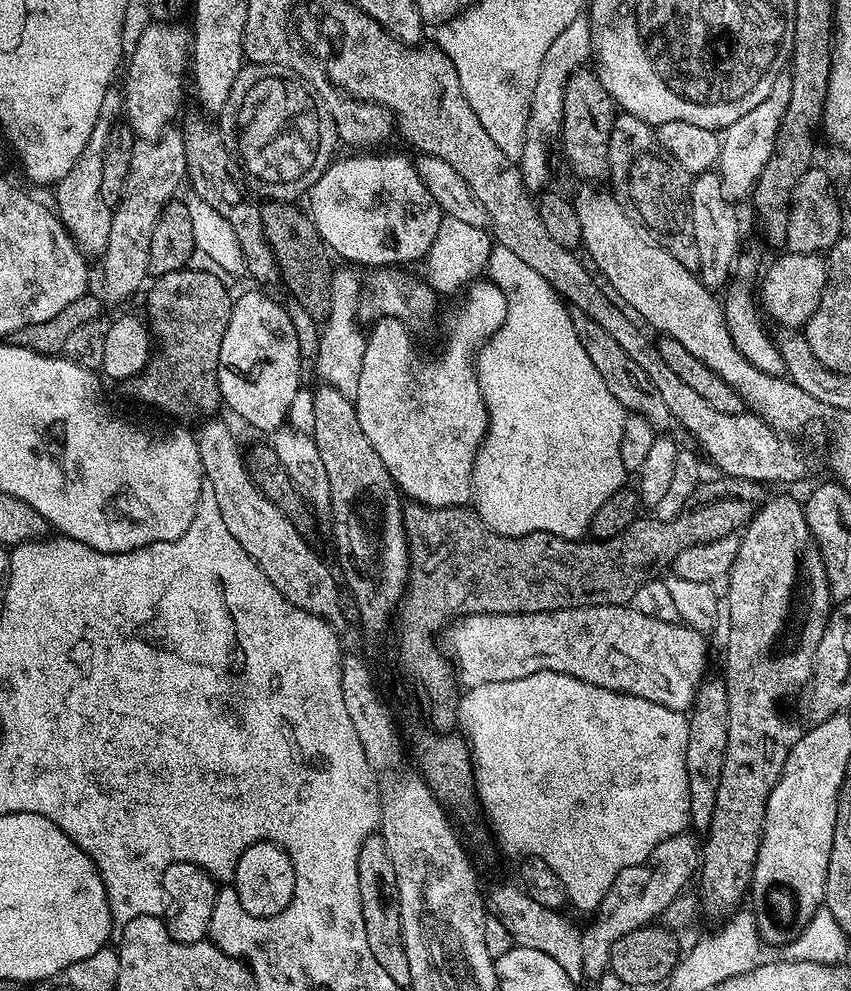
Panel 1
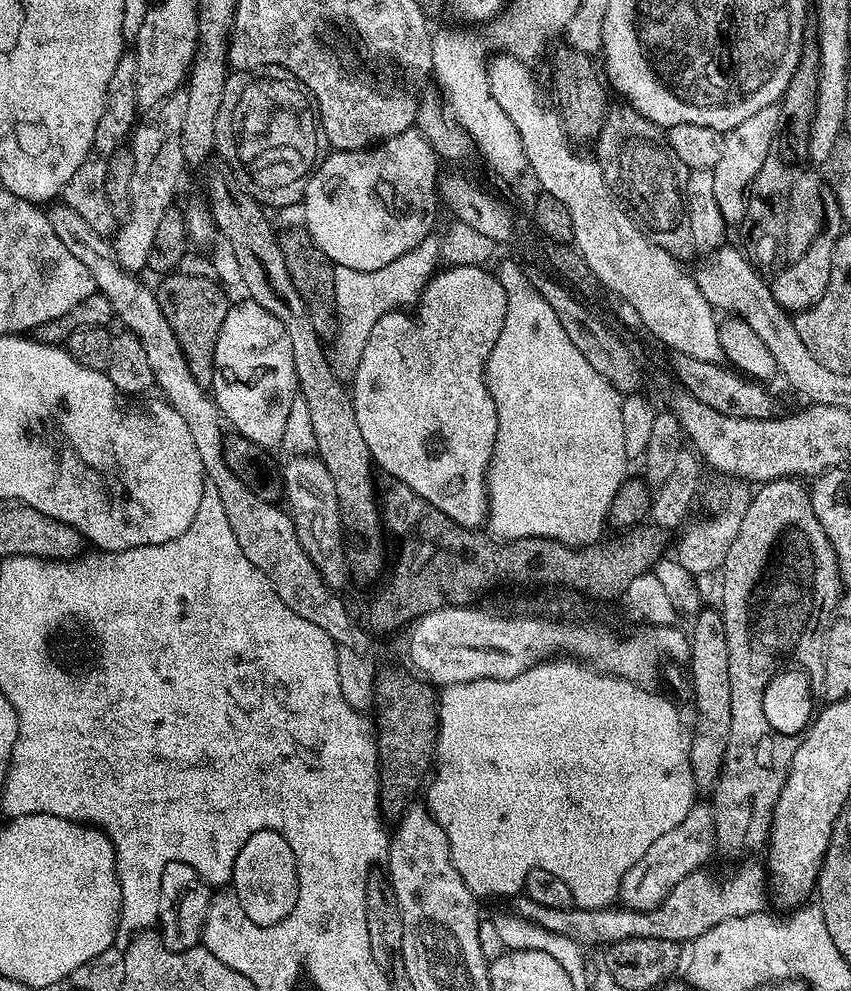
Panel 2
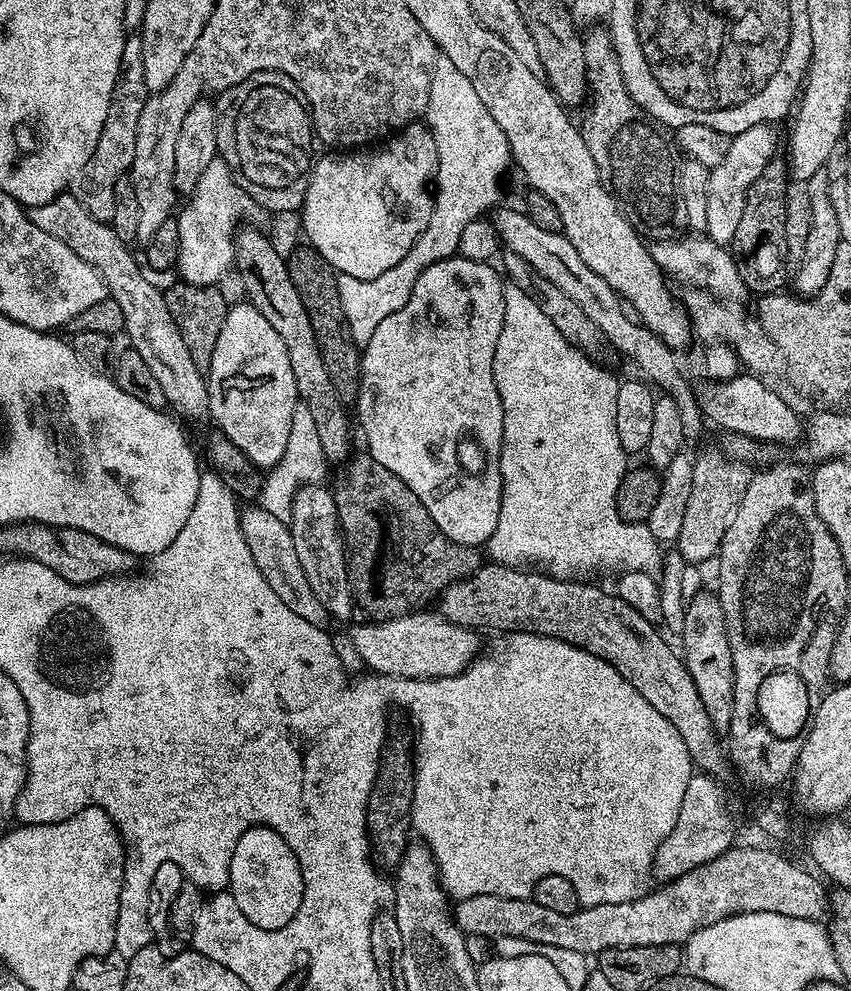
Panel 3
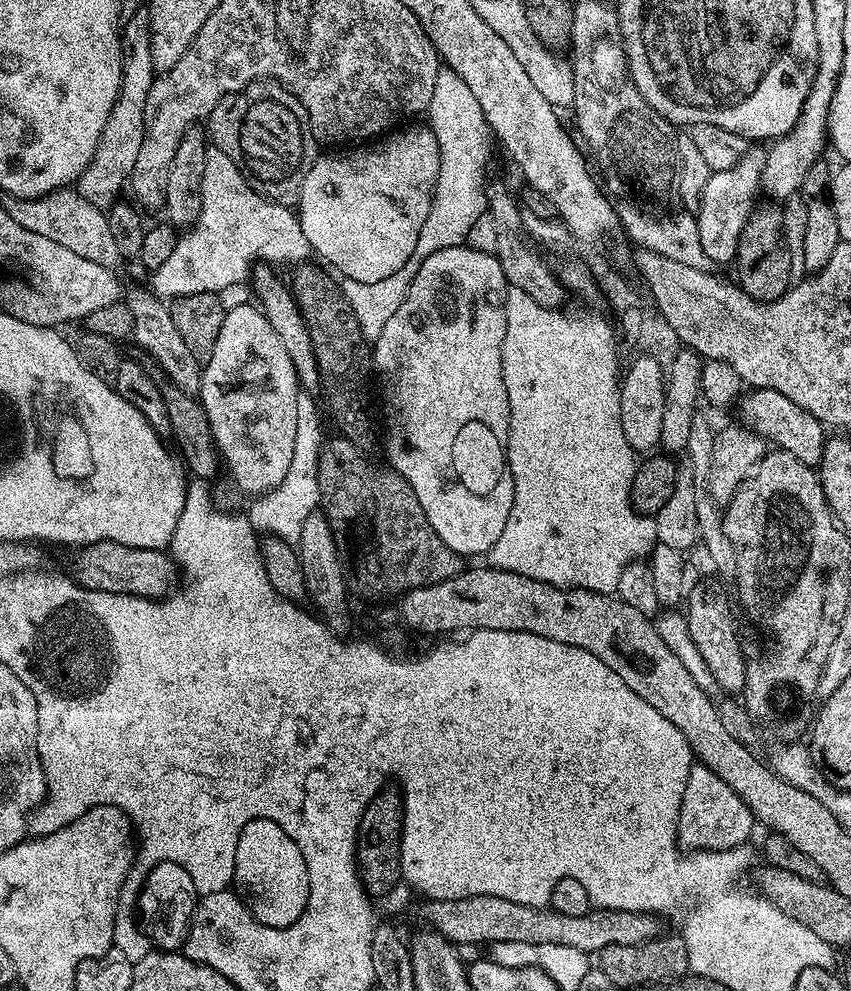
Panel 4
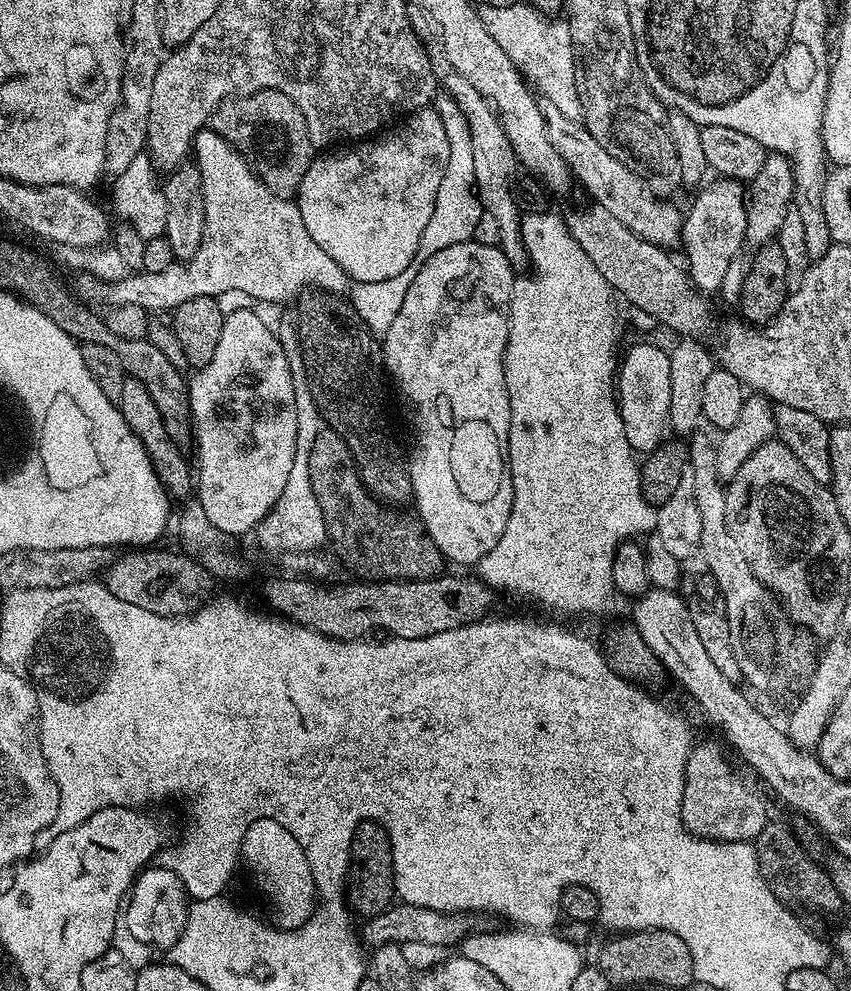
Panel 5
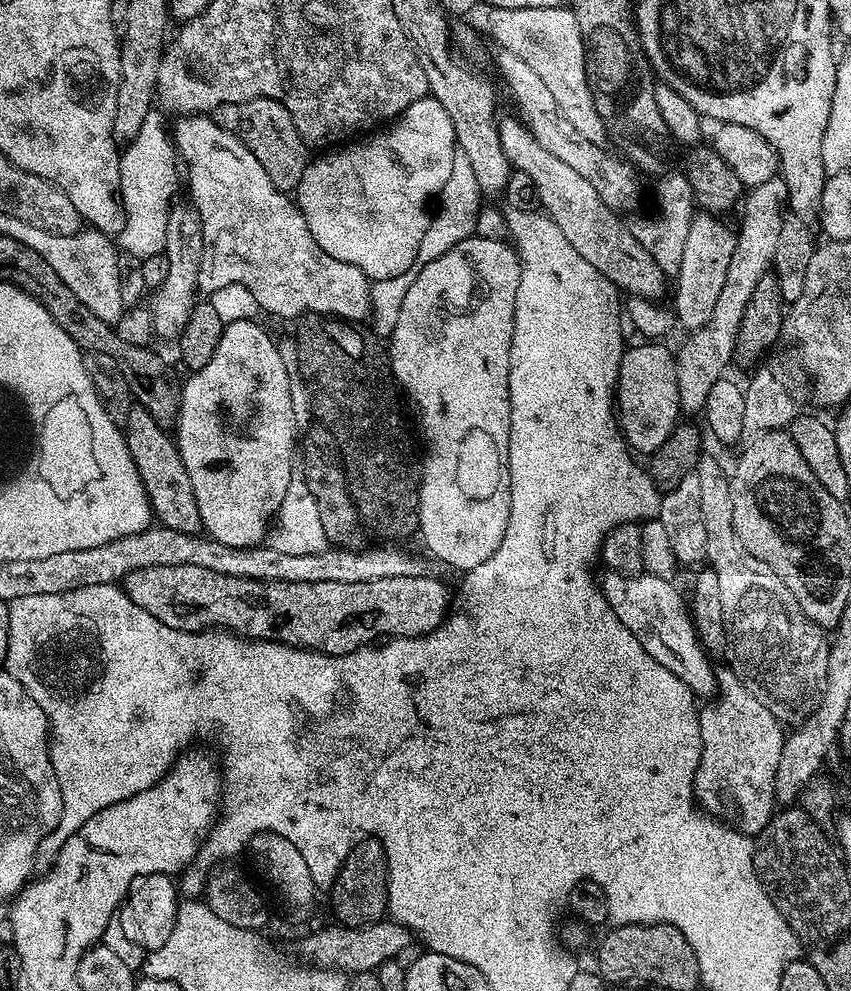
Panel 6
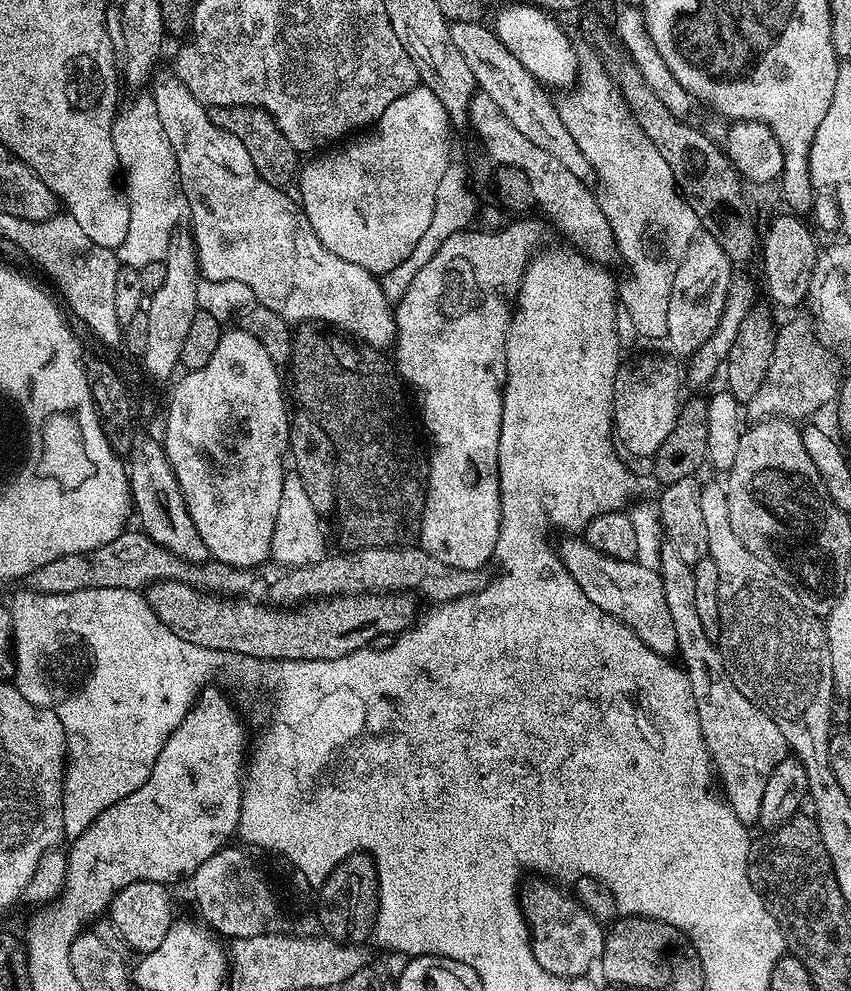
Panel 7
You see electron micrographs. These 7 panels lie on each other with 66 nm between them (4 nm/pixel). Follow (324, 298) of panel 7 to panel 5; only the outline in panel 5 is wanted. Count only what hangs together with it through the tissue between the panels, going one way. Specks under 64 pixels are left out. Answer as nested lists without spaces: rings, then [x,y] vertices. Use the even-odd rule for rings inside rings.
[[[201,130],[197,132],[190,148],[194,156],[196,152],[194,163],[202,178],[206,206],[206,230],[198,250],[189,260],[174,262],[161,272],[126,274],[120,280],[109,283],[104,292],[109,305],[142,306],[147,313],[155,314],[175,310],[182,306],[182,302],[190,302],[190,298],[218,297],[232,290],[244,291],[256,302],[265,300],[268,304],[284,304],[287,300],[295,301],[305,290],[340,294],[344,287],[344,291],[349,287],[350,278],[342,266],[338,266],[338,262],[334,262],[334,258],[330,258],[330,254],[326,254],[326,250],[322,250],[314,238],[310,238],[310,230],[306,230],[306,222],[302,222],[299,203],[274,195],[253,172],[251,164],[241,152],[230,146],[230,142],[223,140],[216,132]]]

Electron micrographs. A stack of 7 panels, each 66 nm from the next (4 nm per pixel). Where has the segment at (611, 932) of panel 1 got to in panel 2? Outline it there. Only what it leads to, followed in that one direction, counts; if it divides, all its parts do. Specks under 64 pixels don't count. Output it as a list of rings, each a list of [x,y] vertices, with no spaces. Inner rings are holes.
[[[697,802],[692,805],[690,814],[674,830],[666,830],[662,838],[657,838],[650,845],[650,850],[626,870],[620,883],[619,903],[626,908],[633,908],[641,912],[658,906],[668,897],[670,890],[686,878],[686,874],[694,874],[705,867],[704,864],[711,858],[712,852],[717,851],[716,827],[712,817],[712,809],[707,803]]]

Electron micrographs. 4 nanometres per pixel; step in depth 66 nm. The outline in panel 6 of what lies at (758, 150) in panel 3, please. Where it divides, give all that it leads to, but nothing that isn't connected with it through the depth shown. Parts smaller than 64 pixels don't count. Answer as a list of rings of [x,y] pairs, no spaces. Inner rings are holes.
[[[716,214],[693,215],[692,221],[690,222],[690,230],[686,234],[686,247],[682,249],[682,262],[680,263],[680,269],[674,274],[674,280],[676,280],[676,312],[674,308],[674,316],[678,321],[678,324],[681,324],[684,328],[688,328],[687,330],[701,328],[710,318],[710,314],[714,314],[714,305],[718,303],[718,294],[722,294],[722,286],[726,286],[726,270],[730,266],[730,254],[734,254],[734,250],[736,249],[736,232],[733,231],[733,229],[728,229],[720,220],[723,219]]]

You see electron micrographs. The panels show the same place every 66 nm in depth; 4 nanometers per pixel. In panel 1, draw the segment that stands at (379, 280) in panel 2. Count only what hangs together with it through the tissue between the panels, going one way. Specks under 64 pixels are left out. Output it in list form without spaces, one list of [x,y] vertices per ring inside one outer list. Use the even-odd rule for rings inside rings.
[[[344,266],[344,269],[333,271],[332,293],[330,294],[330,314],[327,320],[323,321],[324,333],[320,336],[320,345],[316,348],[316,372],[321,376],[327,387],[338,390],[349,398],[355,398],[358,394],[358,377],[362,375],[362,354],[366,354],[366,336],[356,325],[356,311],[362,308],[362,280],[355,276],[353,269]]]

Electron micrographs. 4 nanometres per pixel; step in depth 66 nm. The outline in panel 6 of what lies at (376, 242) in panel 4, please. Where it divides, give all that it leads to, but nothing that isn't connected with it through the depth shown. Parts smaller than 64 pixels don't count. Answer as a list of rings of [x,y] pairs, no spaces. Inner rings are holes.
[[[430,94],[418,98],[416,102],[410,102],[404,112],[387,126],[325,152],[328,153],[317,160],[316,157],[309,159],[304,167],[302,182],[298,182],[294,193],[295,202],[306,218],[306,226],[310,226],[314,242],[318,242],[318,246],[322,246],[330,258],[358,266],[369,281],[412,272],[418,246],[422,246],[422,237],[432,221],[430,209],[450,179],[450,170],[458,154],[454,122],[450,114],[446,114],[442,102]]]

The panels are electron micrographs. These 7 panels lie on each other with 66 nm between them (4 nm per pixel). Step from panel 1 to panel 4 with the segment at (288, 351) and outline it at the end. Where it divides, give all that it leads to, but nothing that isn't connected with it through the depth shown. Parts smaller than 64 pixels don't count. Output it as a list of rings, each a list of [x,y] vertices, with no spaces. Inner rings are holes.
[[[245,306],[242,308],[234,308],[225,311],[224,325],[222,330],[218,330],[218,342],[214,342],[214,354],[210,354],[208,363],[203,365],[200,373],[200,390],[198,399],[200,405],[204,407],[204,413],[208,419],[208,426],[212,431],[212,436],[216,439],[216,450],[219,459],[228,467],[228,472],[232,475],[232,480],[244,492],[256,492],[255,494],[263,494],[272,489],[273,484],[282,482],[282,478],[286,478],[286,470],[288,469],[288,460],[294,458],[294,418],[296,417],[296,394],[298,391],[298,381],[294,366],[289,364],[288,355],[282,342],[278,342],[278,334],[272,332],[270,322],[266,322],[264,313],[256,306]]]

